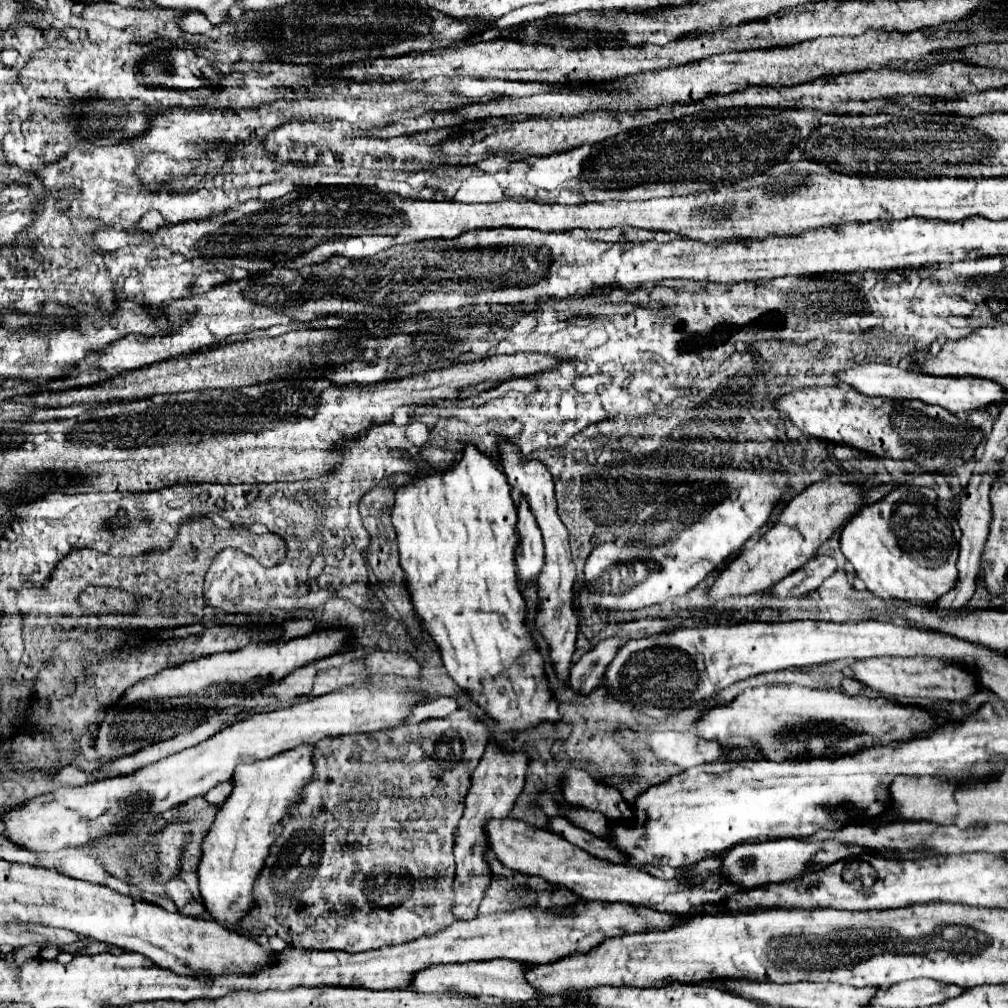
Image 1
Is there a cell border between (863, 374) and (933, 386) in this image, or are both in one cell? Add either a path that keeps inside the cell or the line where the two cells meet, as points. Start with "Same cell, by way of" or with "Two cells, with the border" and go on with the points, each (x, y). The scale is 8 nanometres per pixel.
Same cell, by way of (863, 376)

